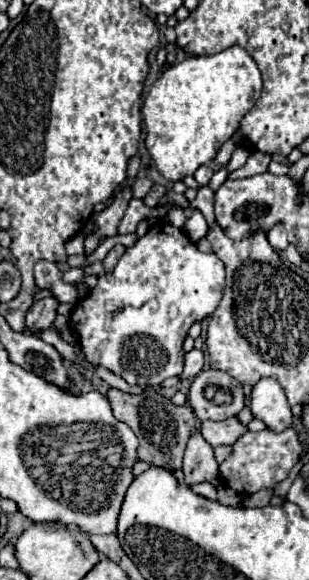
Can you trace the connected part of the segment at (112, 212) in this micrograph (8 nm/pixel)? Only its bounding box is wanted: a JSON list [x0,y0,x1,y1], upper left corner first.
[86,187,132,255]

